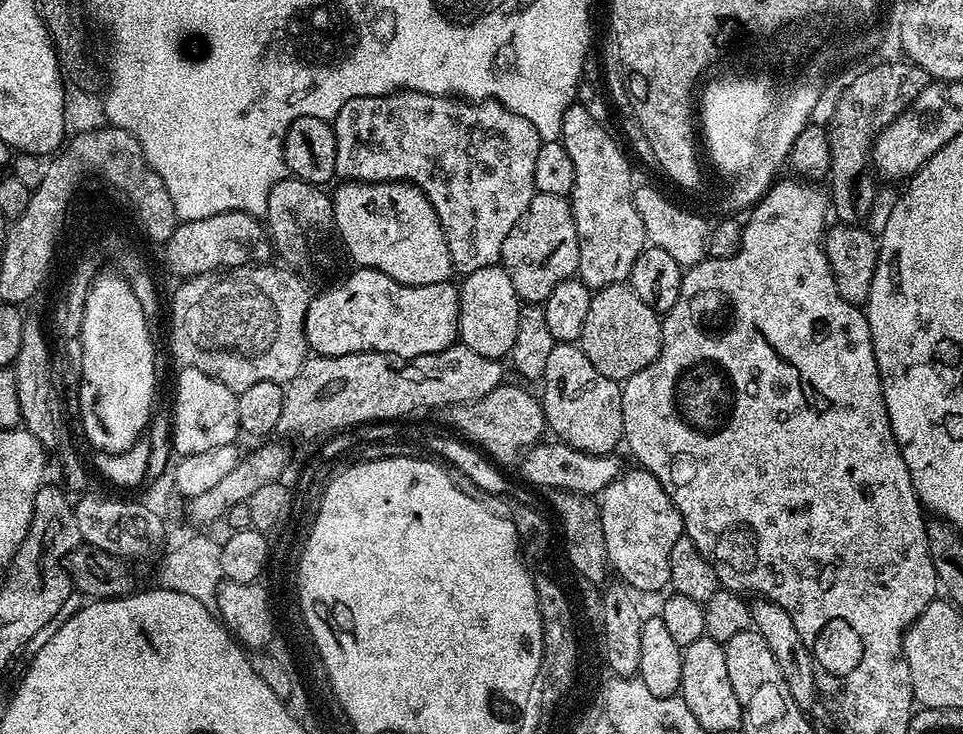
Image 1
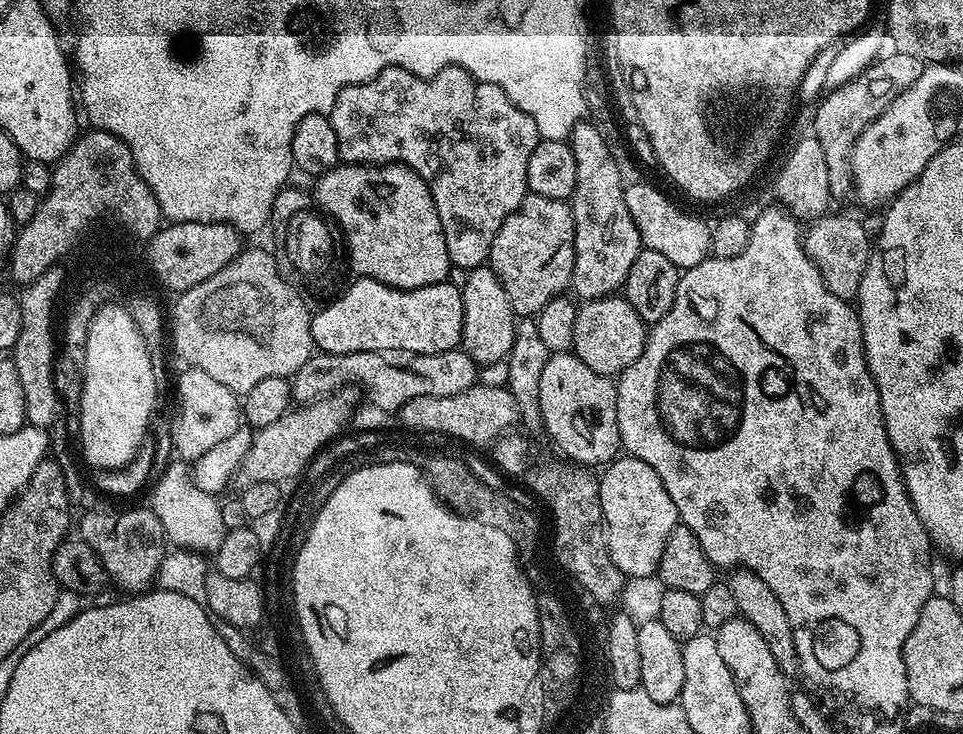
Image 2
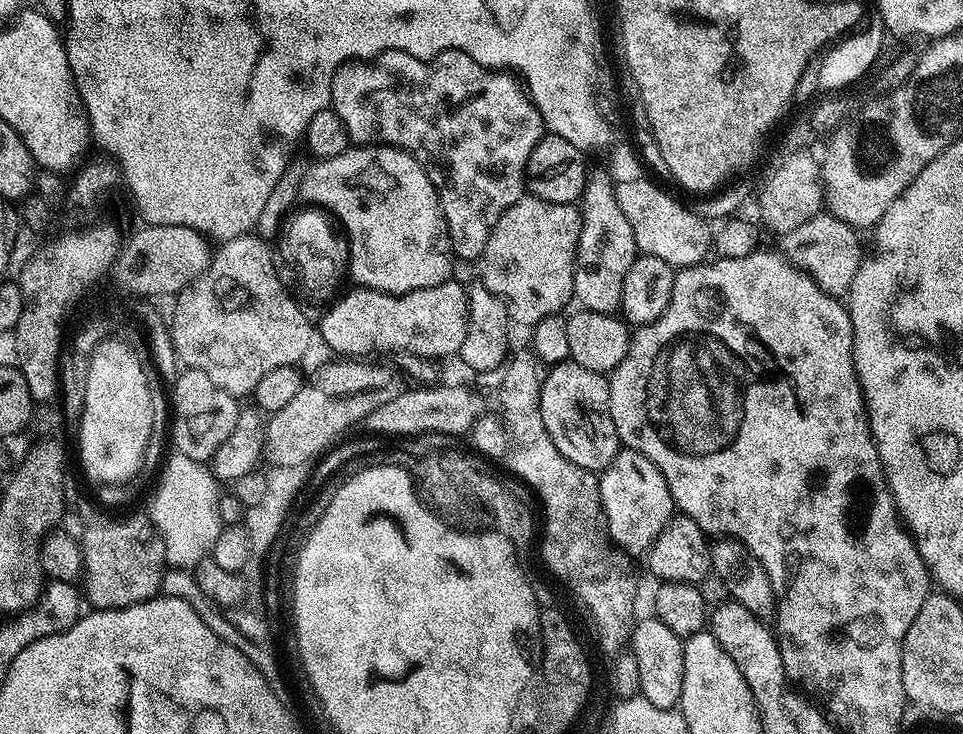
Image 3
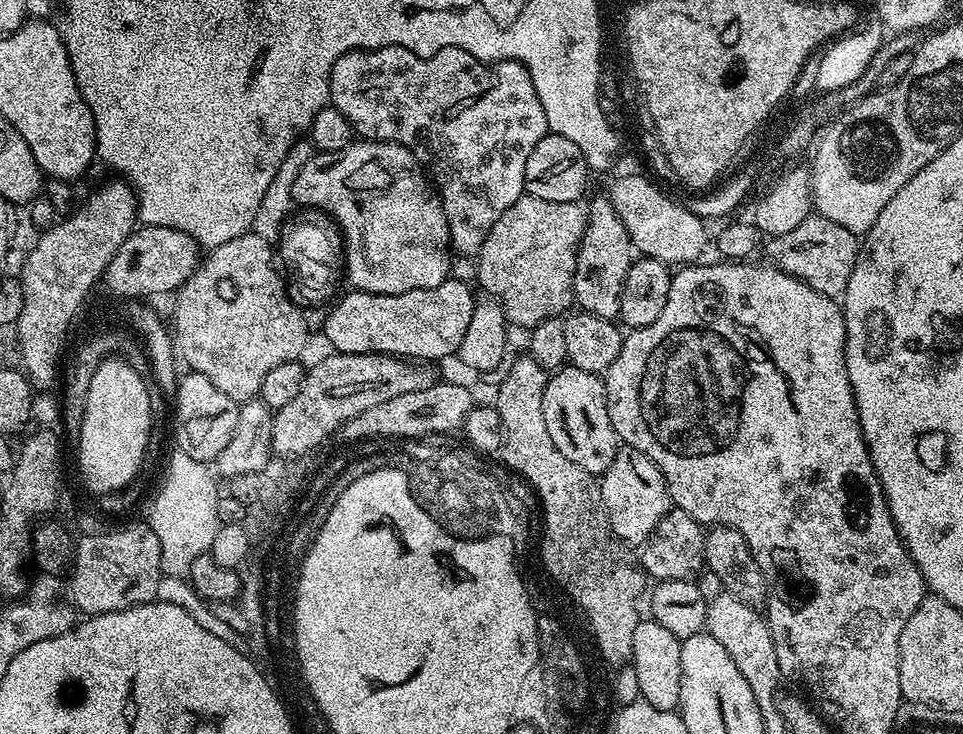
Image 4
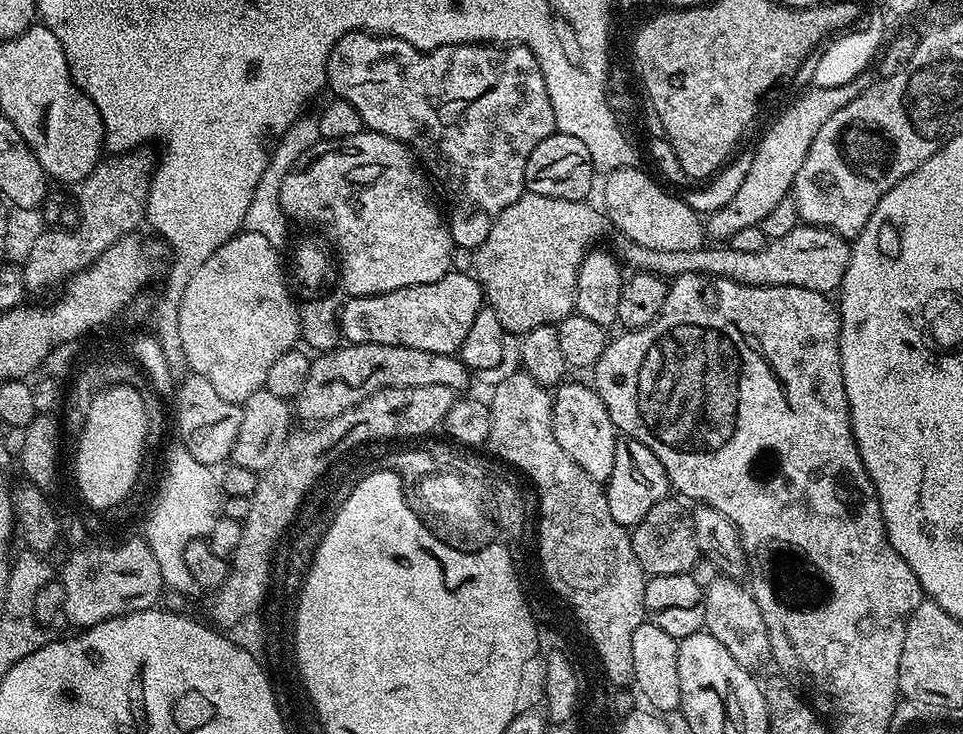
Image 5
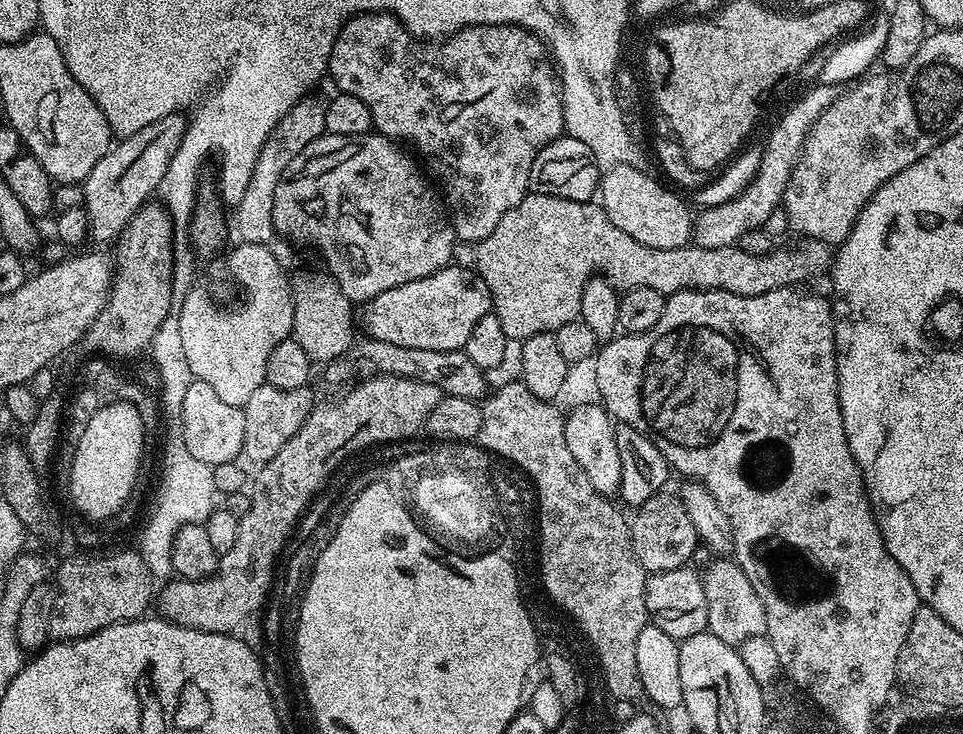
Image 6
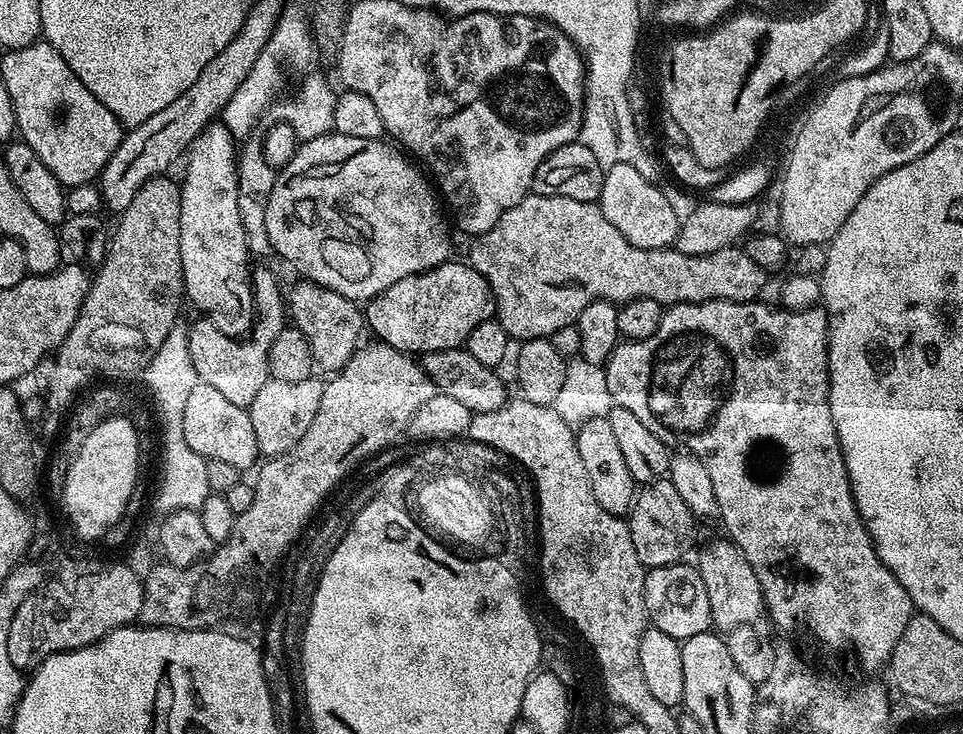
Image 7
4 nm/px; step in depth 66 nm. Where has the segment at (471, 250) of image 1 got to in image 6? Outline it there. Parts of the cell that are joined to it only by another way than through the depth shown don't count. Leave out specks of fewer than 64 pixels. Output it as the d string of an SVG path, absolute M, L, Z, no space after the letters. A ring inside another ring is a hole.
M366 12L347 20L344 27L340 29L332 47L332 53L328 55L326 72L329 77L332 75L332 80L337 84L340 92L350 94L354 98L362 98L362 102L366 102L372 115L373 129L379 135L387 136L393 142L403 142L409 149L416 148L415 155L419 157L422 164L422 159L424 159L423 167L429 173L432 171L436 175L435 183L442 189L442 196L446 201L446 211L452 222L452 230L456 233L457 241L460 242L464 242L464 240L479 242L487 238L494 230L494 226L498 226L498 222L502 222L502 214L506 214L514 206L518 206L518 202L522 202L525 196L529 195L530 166L534 162L536 153L542 151L551 140L558 139L566 132L564 93L560 86L557 69L546 51L544 41L530 30L520 28L517 24L475 24L460 32L454 32L439 42L425 42L423 39L413 36L404 27L402 21L397 16L393 16L391 12Z

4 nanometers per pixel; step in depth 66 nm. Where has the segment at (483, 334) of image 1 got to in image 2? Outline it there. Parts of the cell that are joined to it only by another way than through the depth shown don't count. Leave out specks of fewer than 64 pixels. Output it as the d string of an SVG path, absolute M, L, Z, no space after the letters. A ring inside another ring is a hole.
M490 266L471 269L462 283L462 334L459 347L478 366L507 361L514 346L516 321L518 319L506 286L498 282L498 274Z

